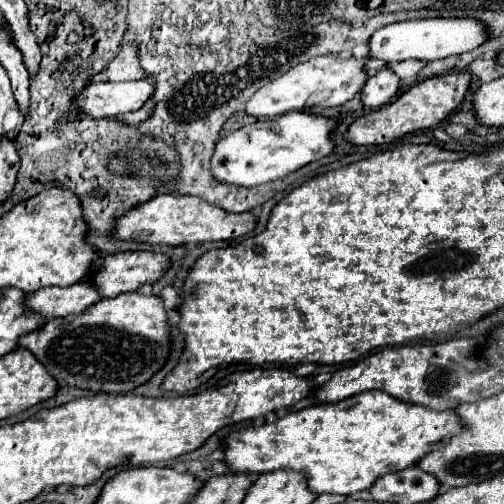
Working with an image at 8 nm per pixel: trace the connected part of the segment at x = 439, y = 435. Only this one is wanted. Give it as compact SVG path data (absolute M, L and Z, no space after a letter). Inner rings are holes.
M370 391L348 397L346 401L340 403L318 403L302 411L288 411L274 423L234 431L226 439L228 445L226 463L236 473L266 473L278 469L302 471L308 475L310 491L318 495L320 493L354 495L360 491L368 491L374 485L374 481L386 473L396 473L416 465L418 459L434 451L436 447L442 447L450 437L460 435L462 429L464 427L452 409L432 411L422 405L398 401L382 391Z

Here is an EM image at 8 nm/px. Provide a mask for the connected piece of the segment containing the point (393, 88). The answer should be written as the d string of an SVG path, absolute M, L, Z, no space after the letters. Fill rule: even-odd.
M382 69L362 87L362 103L368 109L378 109L392 101L400 89L400 79L392 69Z

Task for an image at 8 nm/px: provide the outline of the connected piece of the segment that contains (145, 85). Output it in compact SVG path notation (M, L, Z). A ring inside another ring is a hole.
M154 79L124 83L90 83L74 101L72 113L88 113L94 119L116 117L140 109L154 95Z

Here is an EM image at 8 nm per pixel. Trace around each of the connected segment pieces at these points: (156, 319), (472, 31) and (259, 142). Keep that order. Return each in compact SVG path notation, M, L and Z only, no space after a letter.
M134 291L114 299L102 299L80 315L50 319L40 331L22 337L20 347L30 349L60 385L64 383L92 393L130 393L166 365L172 339L164 301L158 295Z
M470 17L412 19L412 21L400 21L378 29L370 39L370 57L384 59L388 63L406 61L406 59L434 61L434 59L444 59L450 55L474 51L486 41L488 41L488 29L480 19L470 19Z
M290 111L268 121L256 121L234 131L216 145L212 157L212 175L222 183L244 187L254 187L282 179L312 161L332 155L336 147L332 139L334 129L334 119L306 111Z

